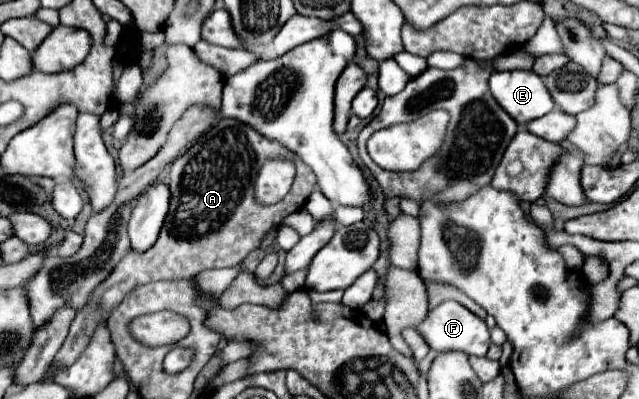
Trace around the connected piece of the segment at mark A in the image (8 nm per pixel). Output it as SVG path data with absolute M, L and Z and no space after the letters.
M221 118L205 134L201 134L199 140L171 164L171 208L159 234L159 242L155 242L147 252L129 252L107 276L107 280L93 290L87 306L77 312L71 322L71 330L59 348L59 358L51 362L51 374L55 374L55 366L71 366L71 362L79 358L79 354L87 348L87 342L91 342L91 334L95 332L99 320L105 314L111 314L121 300L135 290L135 286L157 280L193 278L207 268L237 266L259 246L259 240L273 226L279 226L291 212L301 210L315 188L315 174L303 162L295 162L297 176L285 200L273 206L259 206L253 200L253 180L261 164L269 156L281 156L285 152L287 150L283 150L279 142L269 142L269 138L263 138L263 134L251 130L251 126L235 118Z

